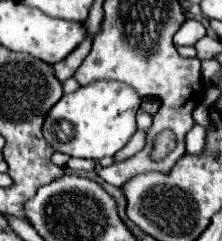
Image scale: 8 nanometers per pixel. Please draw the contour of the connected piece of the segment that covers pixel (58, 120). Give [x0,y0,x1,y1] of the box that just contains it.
[44,81,142,159]

